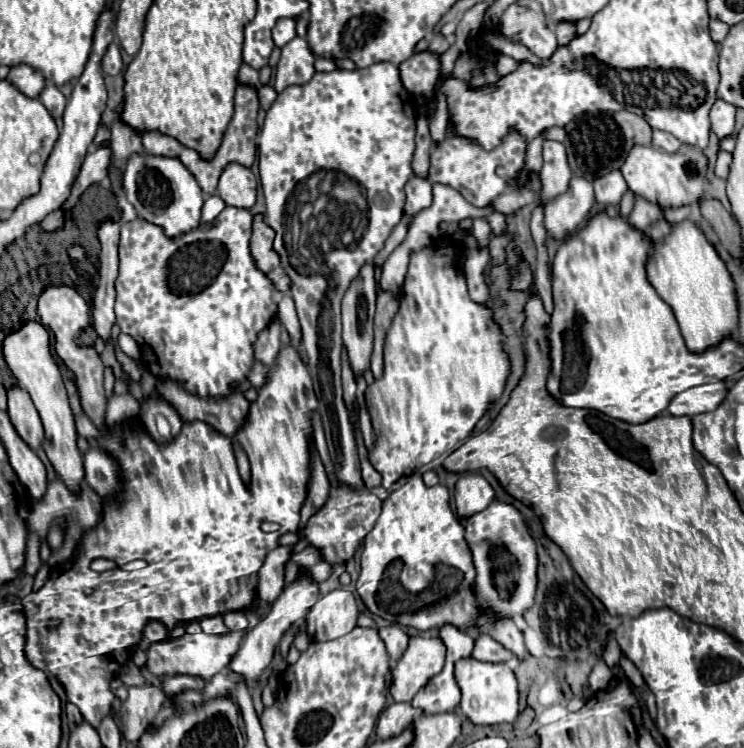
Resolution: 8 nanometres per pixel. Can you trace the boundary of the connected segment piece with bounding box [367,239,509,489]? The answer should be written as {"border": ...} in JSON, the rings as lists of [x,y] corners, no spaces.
{"border":[[[447,239],[411,255],[403,285],[399,313],[395,315],[385,339],[385,371],[379,381],[367,387],[367,403],[377,433],[369,461],[389,489],[399,477],[411,475],[441,455],[453,453],[483,417],[487,405],[497,401],[505,389],[509,361],[503,351],[503,333],[493,321],[493,313],[469,299],[467,283],[457,267],[459,249]]]}

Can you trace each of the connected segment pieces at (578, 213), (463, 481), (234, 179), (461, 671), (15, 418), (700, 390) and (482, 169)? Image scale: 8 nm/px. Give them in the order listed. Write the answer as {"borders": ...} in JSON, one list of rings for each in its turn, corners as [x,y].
{"borders":[[[[573,177],[569,181],[569,189],[551,199],[545,207],[543,227],[547,229],[547,235],[563,239],[571,231],[579,229],[589,219],[593,203],[593,185],[583,177]]],[[[463,473],[455,485],[455,505],[457,517],[469,519],[471,515],[483,511],[493,501],[491,485],[479,473]]],[[[229,163],[219,177],[217,195],[227,203],[235,207],[249,209],[255,203],[257,195],[257,181],[249,167],[243,167],[239,163]]],[[[473,657],[455,663],[455,681],[461,689],[461,711],[475,725],[513,723],[519,715],[519,691],[513,671],[505,663],[483,663]]],[[[11,387],[7,391],[7,401],[9,401],[7,413],[13,427],[17,429],[21,439],[33,451],[37,451],[43,445],[43,425],[39,413],[35,411],[35,405],[31,403],[31,397],[21,387]]],[[[723,381],[717,383],[705,383],[691,387],[679,395],[675,395],[667,407],[671,415],[699,415],[707,411],[715,411],[717,405],[725,399],[727,387]]],[[[447,127],[445,141],[433,147],[429,181],[443,183],[457,189],[475,207],[487,207],[505,189],[521,187],[527,181],[527,173],[523,171],[525,147],[527,147],[527,141],[523,135],[509,133],[499,147],[495,147],[493,151],[485,151],[477,143],[457,137],[451,131],[451,127]]]]}

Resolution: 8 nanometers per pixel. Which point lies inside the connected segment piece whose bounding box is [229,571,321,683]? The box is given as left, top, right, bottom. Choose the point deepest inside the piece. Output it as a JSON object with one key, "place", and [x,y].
{"place":[297,598]}

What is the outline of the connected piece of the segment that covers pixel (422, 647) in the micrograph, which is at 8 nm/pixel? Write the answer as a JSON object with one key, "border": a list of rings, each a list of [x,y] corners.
{"border":[[[411,637],[409,647],[391,671],[391,695],[395,701],[409,703],[415,693],[443,669],[445,647],[439,637]]]}

